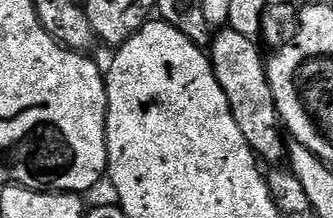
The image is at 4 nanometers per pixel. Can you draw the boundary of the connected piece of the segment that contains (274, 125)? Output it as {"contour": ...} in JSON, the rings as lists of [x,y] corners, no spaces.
{"contour":[[[228,26],[222,28],[221,33],[218,31],[212,37],[211,43],[215,78],[223,94],[227,94],[231,114],[235,122],[239,122],[239,130],[245,135],[254,152],[264,163],[266,160],[269,166],[280,165],[286,159],[287,140],[283,135],[281,118],[277,114],[277,103],[269,85],[267,64],[263,56],[261,60],[261,52],[257,49],[258,41],[252,36],[236,33]]]}

